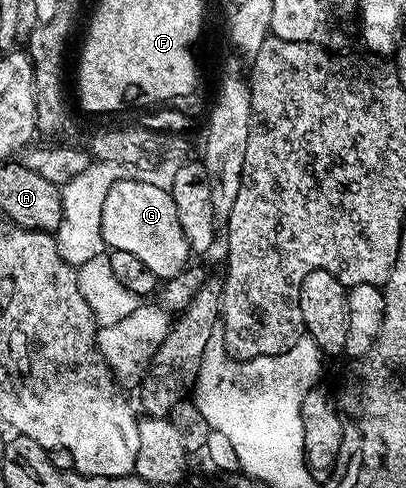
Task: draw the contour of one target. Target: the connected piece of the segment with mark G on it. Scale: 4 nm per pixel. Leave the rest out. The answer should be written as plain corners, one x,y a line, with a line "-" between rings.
145,177
121,180
111,185
103,204
102,237
106,248
139,257
139,261
155,273
158,281
175,278
191,263
187,237
183,237
183,229
179,229
172,194
159,189
159,185
151,185

